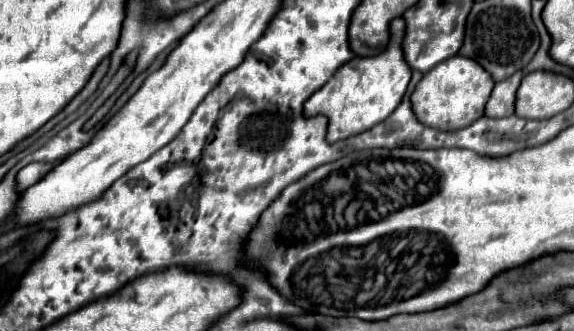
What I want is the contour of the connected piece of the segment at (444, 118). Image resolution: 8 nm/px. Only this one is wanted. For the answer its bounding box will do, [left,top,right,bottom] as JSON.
[410,54,494,130]

